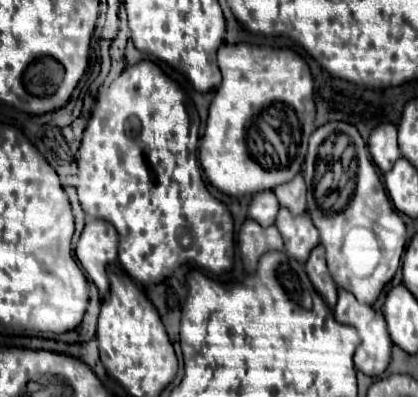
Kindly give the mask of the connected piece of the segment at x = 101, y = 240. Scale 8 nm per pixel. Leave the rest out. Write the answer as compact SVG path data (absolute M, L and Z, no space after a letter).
M90 220L76 244L76 258L82 268L94 280L100 290L100 296L108 294L108 276L106 266L118 256L118 232L106 220Z

